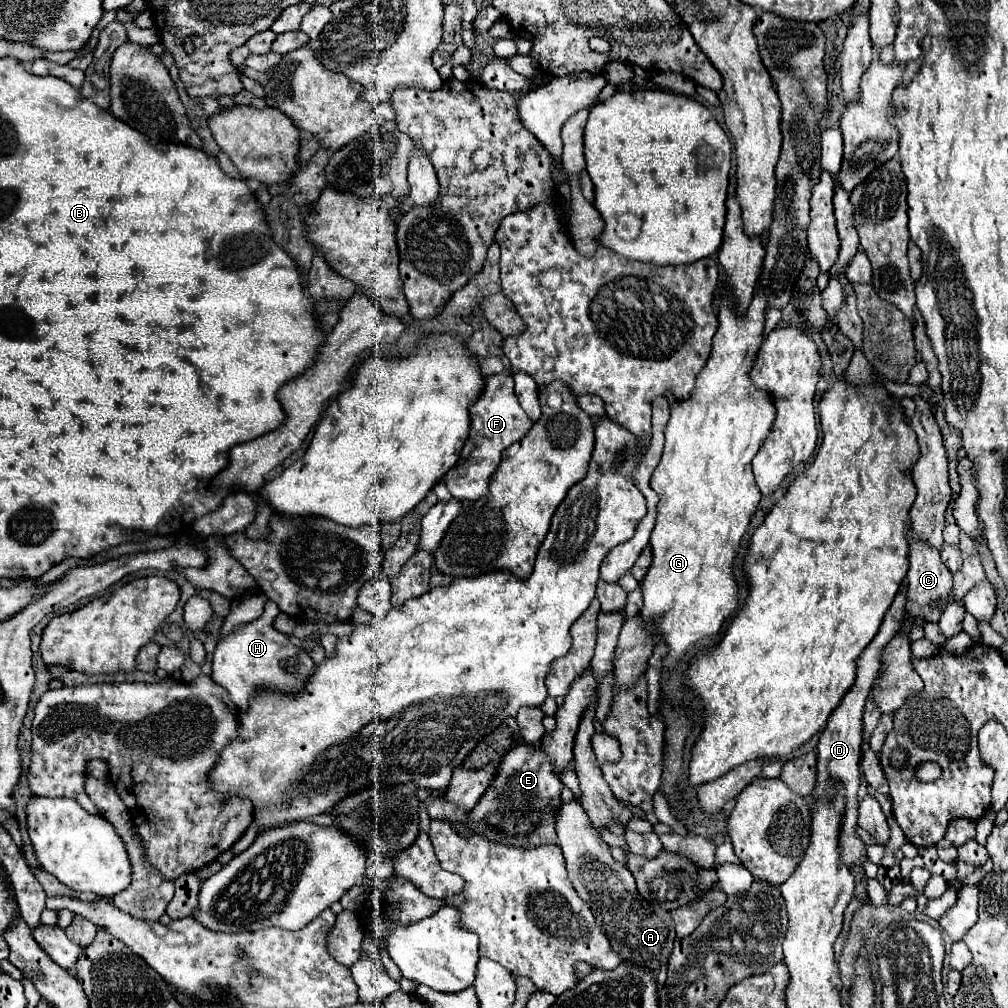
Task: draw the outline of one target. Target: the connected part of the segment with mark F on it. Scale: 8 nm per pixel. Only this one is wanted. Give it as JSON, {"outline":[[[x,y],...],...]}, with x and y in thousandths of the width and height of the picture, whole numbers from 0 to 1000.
{"outline":[[[502,367],[502,373],[500,371],[484,373],[476,397],[466,403],[466,415],[468,415],[466,435],[460,440],[460,446],[458,446],[454,460],[440,472],[442,484],[454,496],[468,496],[470,498],[470,496],[478,494],[484,488],[484,476],[490,470],[490,466],[494,464],[498,448],[508,438],[516,437],[528,425],[526,415],[522,413],[522,409],[518,409],[512,393],[510,393],[508,381],[510,379],[508,379],[506,367]]]}

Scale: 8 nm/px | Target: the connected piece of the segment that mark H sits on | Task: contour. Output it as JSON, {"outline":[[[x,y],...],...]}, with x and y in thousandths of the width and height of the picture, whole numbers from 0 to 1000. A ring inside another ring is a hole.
{"outline":[[[264,597],[262,608],[248,619],[236,621],[230,629],[216,637],[210,655],[210,673],[222,681],[238,704],[246,702],[246,692],[256,681],[272,681],[282,687],[296,687],[302,683],[304,673],[312,667],[312,657],[302,643],[288,637],[288,633],[272,623],[272,613],[278,603]]]}

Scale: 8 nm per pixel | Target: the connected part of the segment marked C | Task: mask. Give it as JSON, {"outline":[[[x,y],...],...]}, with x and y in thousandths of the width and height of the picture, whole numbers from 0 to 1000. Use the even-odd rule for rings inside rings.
{"outline":[[[905,522],[901,524],[899,534],[901,534],[901,544],[903,544],[903,548],[901,548],[903,563],[899,569],[899,573],[901,573],[899,607],[907,609],[907,611],[917,611],[921,617],[931,617],[935,603],[938,603],[938,599],[942,597],[940,589],[944,585],[944,569],[933,556],[933,548],[929,544],[925,544],[919,536],[911,534],[911,530],[905,526]]]}

